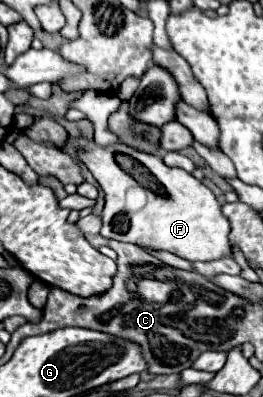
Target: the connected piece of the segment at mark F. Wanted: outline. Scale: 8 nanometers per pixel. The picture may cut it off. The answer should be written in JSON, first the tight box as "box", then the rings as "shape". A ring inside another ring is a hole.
{"box":[77,140,231,262],"shape":[[[79,140],[77,150],[79,150],[79,158],[85,162],[85,166],[91,170],[91,174],[95,176],[95,180],[101,184],[101,188],[105,192],[105,216],[101,214],[101,218],[103,218],[101,234],[105,238],[113,238],[119,242],[131,242],[137,246],[147,246],[147,248],[157,248],[157,250],[169,250],[189,262],[199,262],[199,260],[209,262],[209,260],[219,260],[223,256],[231,256],[231,246],[229,246],[231,224],[229,224],[229,220],[225,220],[225,216],[221,212],[221,204],[217,202],[215,194],[203,182],[199,182],[193,174],[189,174],[185,170],[169,168],[167,164],[163,164],[163,160],[159,156],[153,156],[147,152],[137,152],[125,144],[113,144],[109,148],[101,148],[95,142]],[[115,154],[129,154],[131,158],[141,162],[155,176],[155,180],[159,182],[159,186],[163,188],[165,194],[159,196],[153,190],[141,186],[135,178],[131,178],[115,162]]]}

